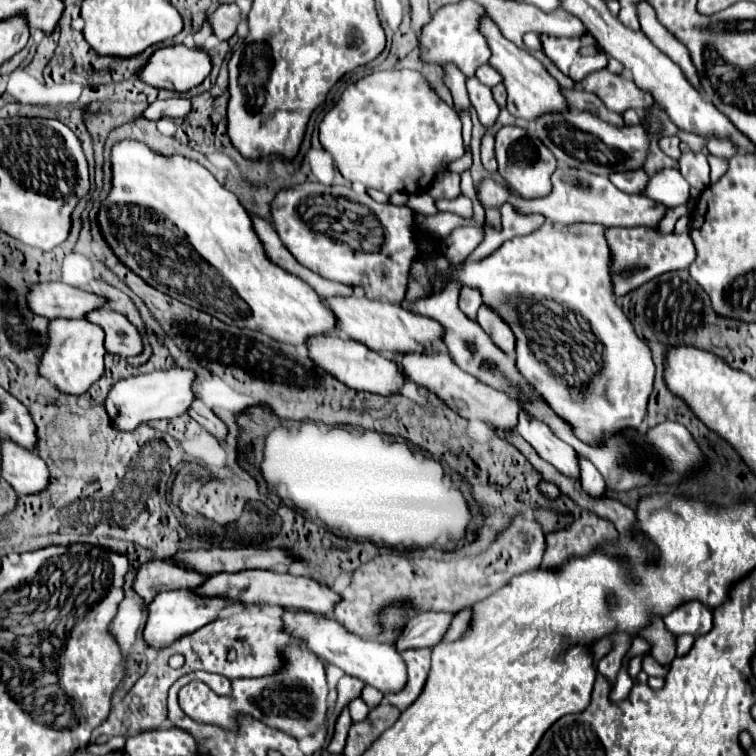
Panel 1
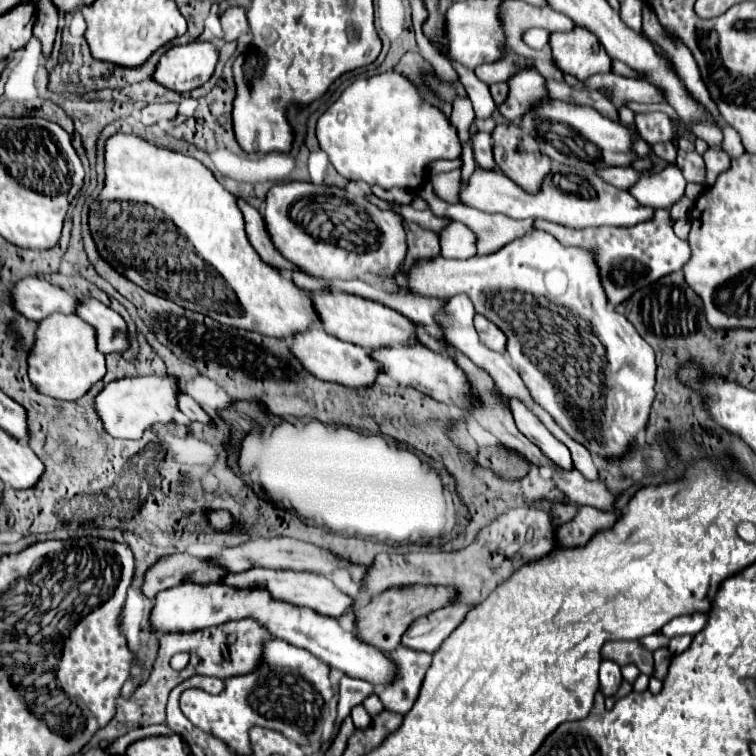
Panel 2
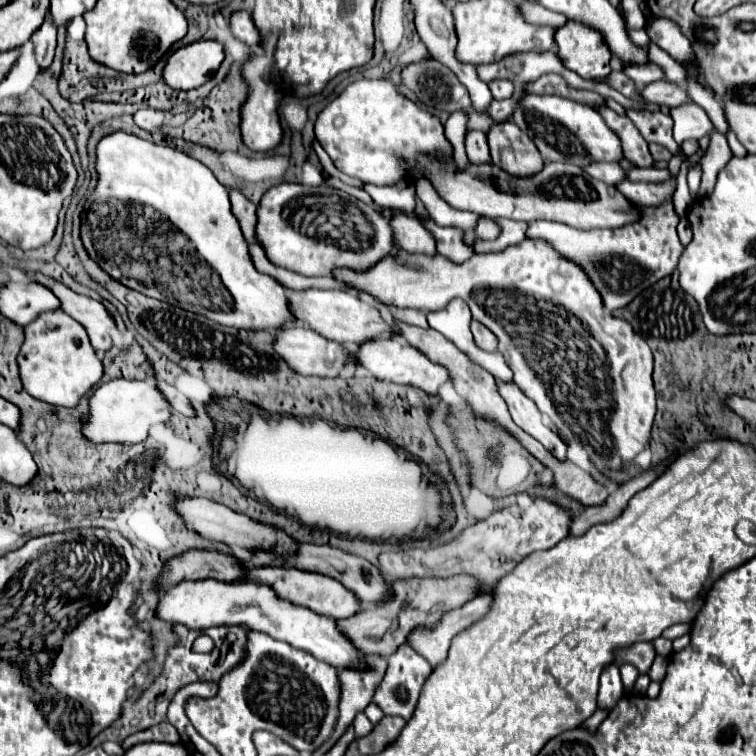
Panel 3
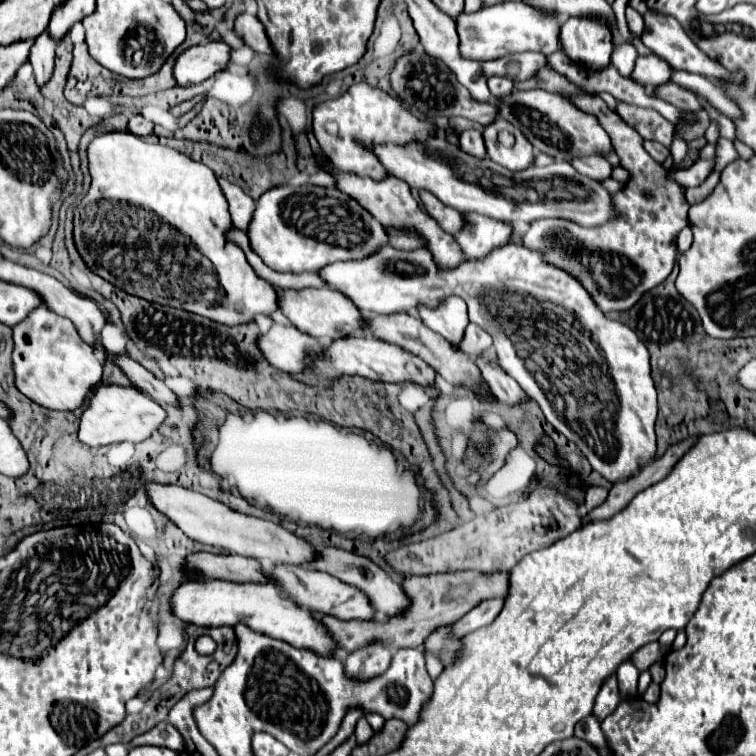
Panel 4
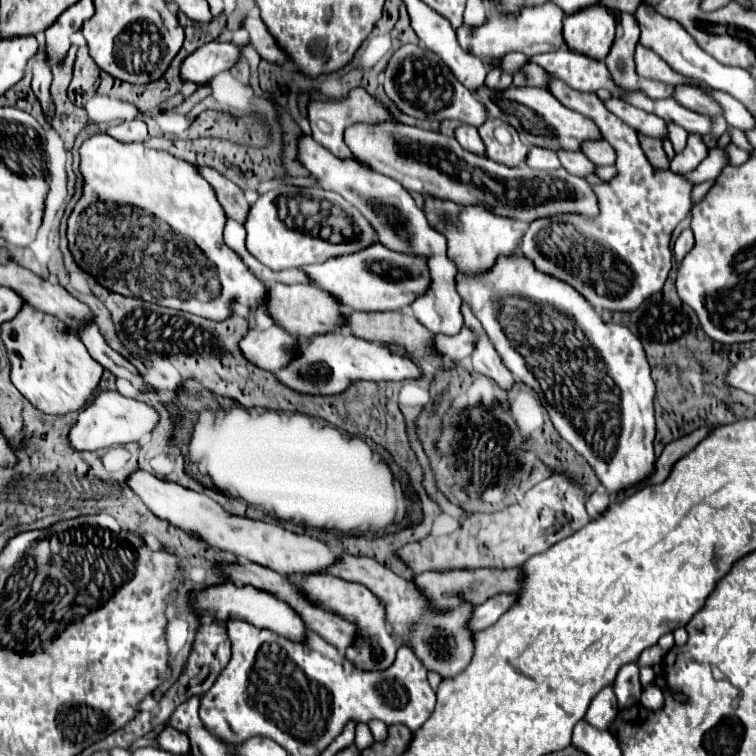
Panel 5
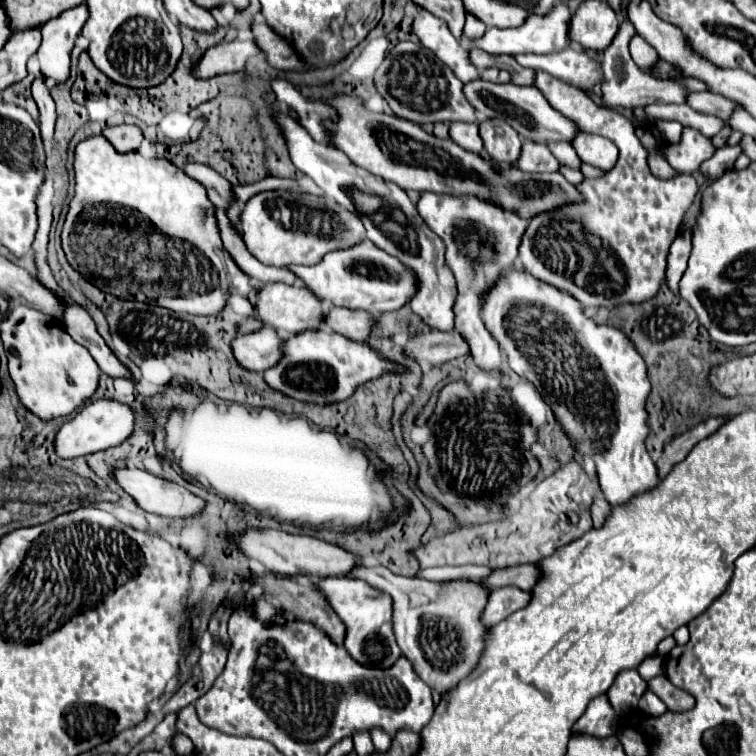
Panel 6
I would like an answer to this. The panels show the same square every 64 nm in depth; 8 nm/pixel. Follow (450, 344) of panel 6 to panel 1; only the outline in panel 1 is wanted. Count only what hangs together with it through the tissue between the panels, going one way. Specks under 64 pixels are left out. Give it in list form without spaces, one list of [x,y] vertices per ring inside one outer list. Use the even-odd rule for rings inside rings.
[[[480,308],[476,314],[476,322],[480,324],[480,328],[492,338],[492,342],[506,352],[508,356],[514,354],[514,336],[512,330],[508,328],[508,324],[504,324],[504,320],[500,320],[500,316],[496,316],[496,312],[492,312],[490,308]]]

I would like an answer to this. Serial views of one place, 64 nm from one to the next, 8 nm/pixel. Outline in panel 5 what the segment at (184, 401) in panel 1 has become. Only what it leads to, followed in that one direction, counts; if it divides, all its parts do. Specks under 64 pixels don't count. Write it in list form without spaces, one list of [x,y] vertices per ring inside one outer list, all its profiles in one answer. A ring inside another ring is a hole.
[[[104,390],[104,392],[98,392],[84,410],[80,410],[76,424],[68,432],[68,444],[76,452],[86,452],[86,450],[96,452],[96,450],[104,450],[104,448],[136,442],[136,440],[148,436],[152,432],[152,428],[156,426],[156,422],[158,422],[158,414],[144,402],[126,398],[118,392]]]

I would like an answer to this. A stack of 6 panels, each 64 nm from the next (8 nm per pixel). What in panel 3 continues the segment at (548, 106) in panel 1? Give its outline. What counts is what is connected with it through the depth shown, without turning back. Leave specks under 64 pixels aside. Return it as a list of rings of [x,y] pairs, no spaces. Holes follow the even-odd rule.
[[[512,96],[512,98],[508,98],[508,100],[502,100],[502,102],[496,102],[496,100],[492,100],[492,104],[486,108],[486,114],[494,120],[494,122],[504,122],[504,120],[508,120],[508,116],[512,114],[512,108],[516,106],[516,100],[518,100],[520,96]]]

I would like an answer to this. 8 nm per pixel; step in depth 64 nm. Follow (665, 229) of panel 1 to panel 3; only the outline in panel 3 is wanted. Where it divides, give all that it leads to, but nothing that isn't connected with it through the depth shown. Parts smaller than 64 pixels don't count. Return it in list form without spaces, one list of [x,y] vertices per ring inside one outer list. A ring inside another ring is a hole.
[[[700,150],[696,154],[688,157],[687,161],[683,162],[680,167],[677,177],[677,187],[673,197],[673,204],[676,212],[682,217],[686,215],[693,204],[693,199],[690,196],[687,184],[688,169],[692,163],[700,162],[703,153],[704,151]]]

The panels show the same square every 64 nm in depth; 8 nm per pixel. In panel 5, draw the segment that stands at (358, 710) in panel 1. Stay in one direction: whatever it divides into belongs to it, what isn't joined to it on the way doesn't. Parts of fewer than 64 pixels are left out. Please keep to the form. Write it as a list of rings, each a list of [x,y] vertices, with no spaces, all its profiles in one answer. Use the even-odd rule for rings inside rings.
[[[358,724],[356,726],[356,748],[362,752],[366,748],[370,748],[374,744],[374,738],[372,738],[372,732],[366,724]]]

